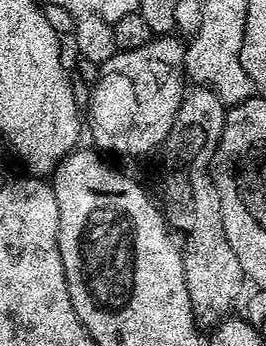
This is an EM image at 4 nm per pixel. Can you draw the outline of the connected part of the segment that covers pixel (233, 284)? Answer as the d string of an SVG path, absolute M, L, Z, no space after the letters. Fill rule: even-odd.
M196 86L191 90L184 94L173 129L169 129L165 141L138 160L137 181L158 207L168 228L181 236L189 305L193 305L200 328L211 329L234 312L231 310L243 291L245 276L237 253L233 253L233 245L229 245L225 237L221 197L211 180L211 158L223 132L224 117L220 110L223 100L205 87Z

